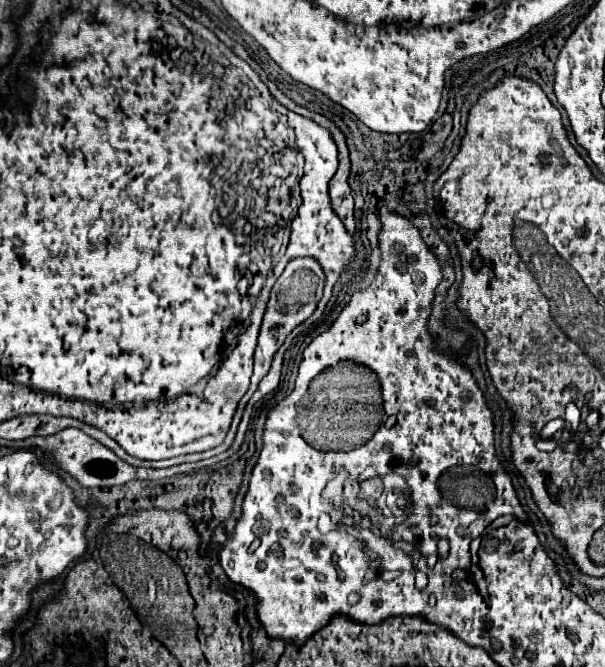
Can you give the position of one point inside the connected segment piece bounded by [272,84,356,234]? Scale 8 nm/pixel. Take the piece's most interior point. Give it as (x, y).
(342, 200)

